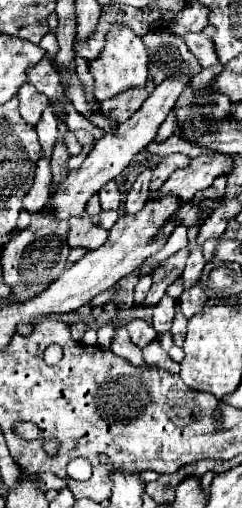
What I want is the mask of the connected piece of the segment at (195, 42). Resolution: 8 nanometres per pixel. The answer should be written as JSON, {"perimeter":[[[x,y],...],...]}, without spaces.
{"perimeter":[[[189,32],[189,36],[183,36],[183,40],[189,46],[189,50],[195,54],[195,58],[199,60],[201,68],[207,68],[207,66],[213,66],[219,62],[217,54],[213,50],[213,42],[203,32],[197,32],[197,34]]]}

